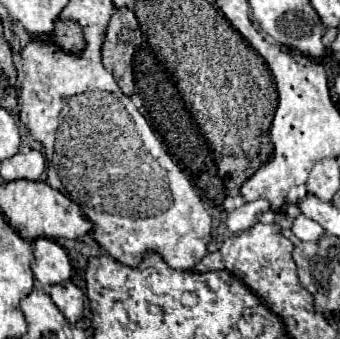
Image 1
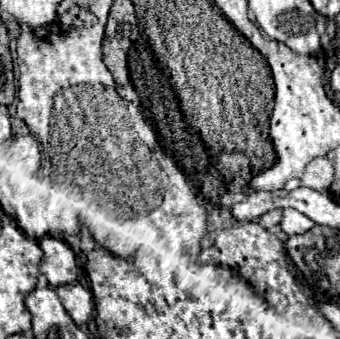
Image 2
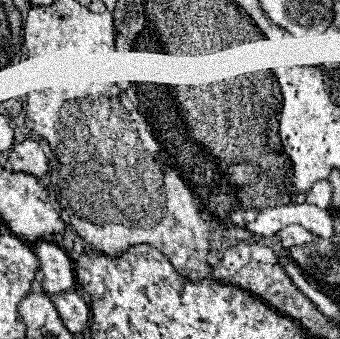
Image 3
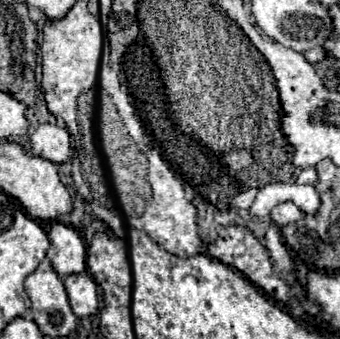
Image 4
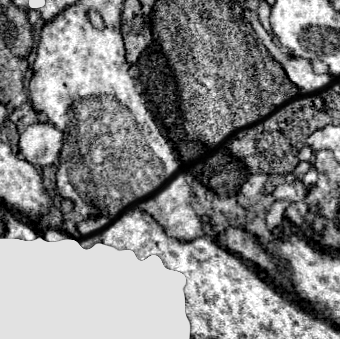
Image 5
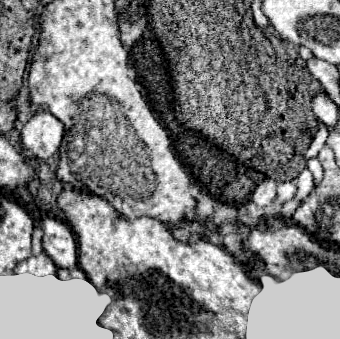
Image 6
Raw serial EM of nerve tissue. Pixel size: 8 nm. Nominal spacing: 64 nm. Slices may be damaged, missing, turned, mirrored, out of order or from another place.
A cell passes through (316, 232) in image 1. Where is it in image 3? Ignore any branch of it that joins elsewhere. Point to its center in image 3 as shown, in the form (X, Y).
(293, 237)

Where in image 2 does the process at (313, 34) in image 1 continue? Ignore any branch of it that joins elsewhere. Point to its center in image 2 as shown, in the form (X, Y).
(282, 11)

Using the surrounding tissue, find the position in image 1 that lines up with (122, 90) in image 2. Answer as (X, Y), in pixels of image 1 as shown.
(127, 93)

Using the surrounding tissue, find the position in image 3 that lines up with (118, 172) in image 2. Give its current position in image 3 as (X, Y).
(123, 186)

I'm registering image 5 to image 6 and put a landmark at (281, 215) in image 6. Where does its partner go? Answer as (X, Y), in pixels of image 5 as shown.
(275, 205)

